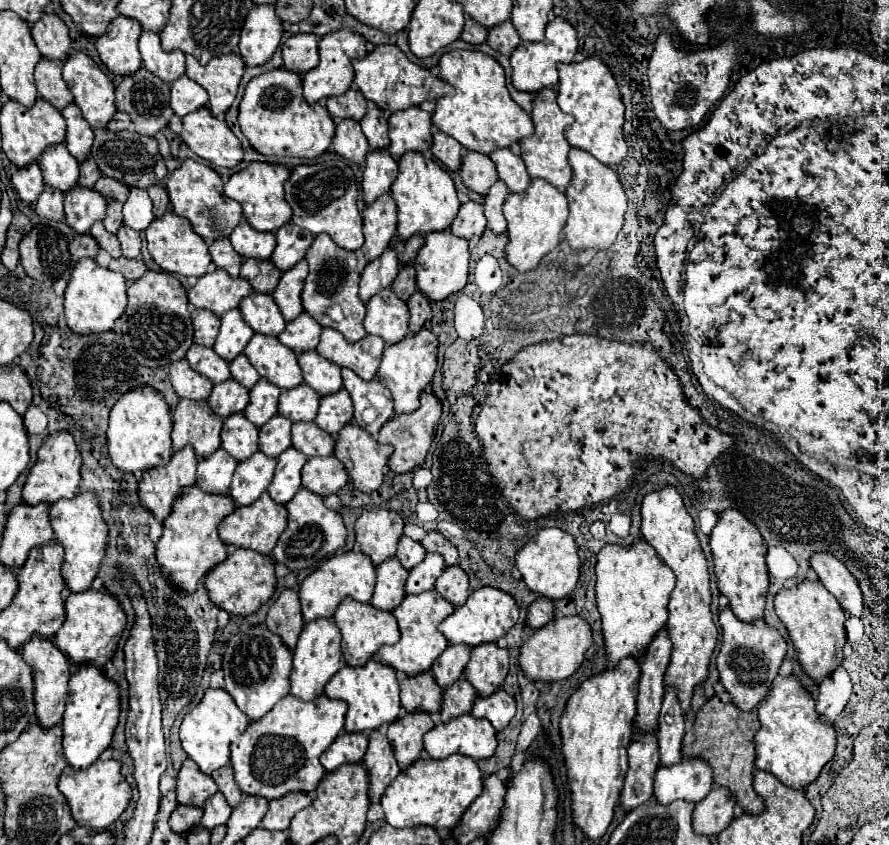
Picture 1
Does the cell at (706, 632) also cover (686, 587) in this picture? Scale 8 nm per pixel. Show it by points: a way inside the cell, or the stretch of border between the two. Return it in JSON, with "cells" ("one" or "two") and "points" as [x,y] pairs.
{"cells":"one","points":[[699,608]]}

